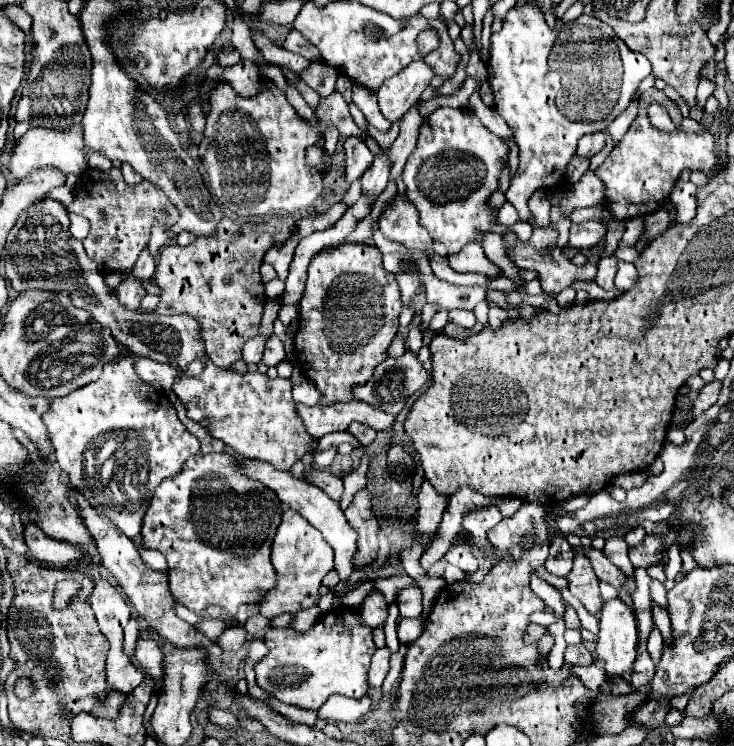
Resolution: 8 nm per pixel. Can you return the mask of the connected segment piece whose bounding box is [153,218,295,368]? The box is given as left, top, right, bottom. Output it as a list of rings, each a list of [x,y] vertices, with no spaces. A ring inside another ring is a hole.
[[[223,218],[213,236],[199,236],[185,248],[177,244],[163,246],[155,262],[157,272],[153,278],[161,288],[161,296],[153,314],[187,312],[195,316],[203,326],[201,337],[209,358],[221,368],[231,368],[231,364],[241,360],[241,346],[259,332],[265,302],[259,274],[263,254],[275,242],[287,240],[293,224],[291,218],[271,218],[265,224],[237,226]]]

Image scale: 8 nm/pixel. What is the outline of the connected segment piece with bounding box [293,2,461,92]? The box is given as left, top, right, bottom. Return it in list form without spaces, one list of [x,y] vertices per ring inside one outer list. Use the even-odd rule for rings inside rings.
[[[307,2],[293,22],[293,28],[321,50],[321,56],[329,66],[341,66],[349,78],[357,80],[373,92],[381,88],[383,80],[407,68],[413,60],[423,60],[425,64],[429,64],[429,68],[433,68],[435,76],[441,76],[445,80],[455,74],[461,56],[455,52],[453,40],[441,40],[435,52],[419,56],[417,34],[429,26],[439,32],[439,18],[427,20],[417,14],[413,16],[413,20],[393,20],[391,16],[385,16],[375,8],[357,2],[331,2],[325,8],[317,8],[313,2]]]

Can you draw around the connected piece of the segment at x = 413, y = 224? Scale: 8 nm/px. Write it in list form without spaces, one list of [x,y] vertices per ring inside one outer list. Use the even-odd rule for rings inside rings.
[[[401,196],[395,198],[393,206],[381,214],[379,230],[383,232],[383,236],[387,240],[393,240],[411,250],[417,250],[425,258],[431,260],[431,256],[433,256],[431,242],[433,240],[429,238],[425,228],[421,228],[417,212],[413,210],[413,204],[407,202],[407,198],[401,198]]]

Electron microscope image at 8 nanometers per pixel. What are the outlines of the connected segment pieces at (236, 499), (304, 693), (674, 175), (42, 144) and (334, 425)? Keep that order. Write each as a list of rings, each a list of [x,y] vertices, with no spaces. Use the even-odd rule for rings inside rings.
[[[197,454],[185,462],[185,468],[169,480],[163,480],[143,518],[141,544],[159,550],[169,564],[169,588],[175,602],[201,614],[209,604],[219,604],[229,618],[235,618],[241,604],[261,602],[275,586],[277,572],[271,566],[271,540],[281,524],[281,500],[277,494],[255,480],[243,476],[229,454]]]
[[[333,610],[303,634],[291,628],[267,628],[265,642],[271,652],[255,666],[255,674],[259,688],[269,696],[305,710],[319,710],[331,694],[343,694],[347,698],[367,694],[367,670],[375,644],[373,630],[361,626],[355,610]]]
[[[651,88],[641,96],[639,102],[639,114],[633,120],[629,132],[625,138],[613,148],[609,158],[597,168],[597,176],[605,182],[605,206],[613,212],[617,220],[627,220],[633,216],[645,216],[647,212],[653,212],[653,208],[661,208],[663,200],[671,194],[679,174],[683,168],[701,170],[705,174],[713,172],[713,166],[717,162],[715,158],[715,142],[711,134],[685,134],[685,132],[661,132],[649,122],[647,106],[653,102],[661,104],[675,126],[681,124],[681,112],[679,108],[657,88]],[[655,202],[655,206],[653,206]]]
[[[29,128],[19,140],[11,154],[9,172],[13,178],[23,180],[31,170],[45,168],[47,164],[59,168],[65,174],[81,174],[87,168],[87,160],[83,156],[83,132],[81,128],[69,130],[49,130],[49,128]]]
[[[347,402],[347,404],[331,404],[331,406],[303,406],[297,404],[297,414],[305,422],[307,432],[313,438],[321,438],[329,432],[345,432],[351,422],[363,422],[371,428],[389,430],[395,422],[393,414],[385,414],[381,408],[365,404],[365,402]]]

